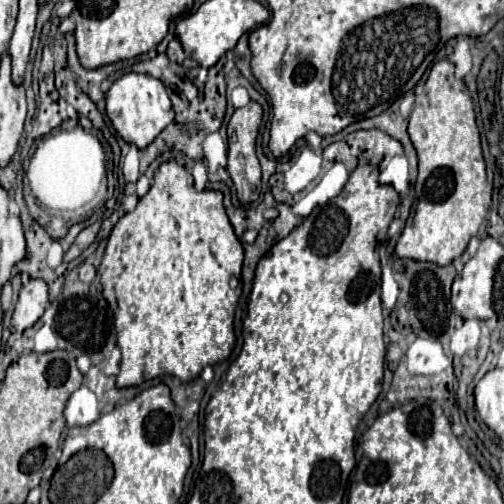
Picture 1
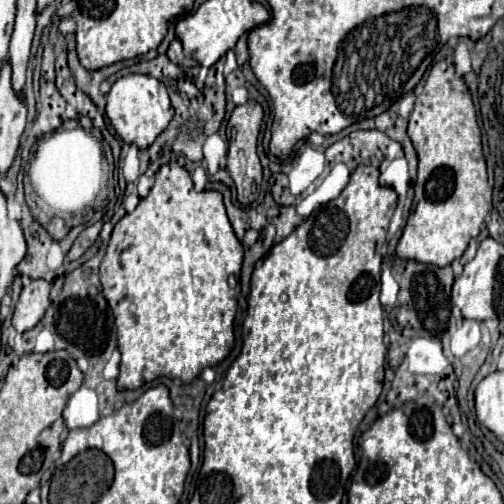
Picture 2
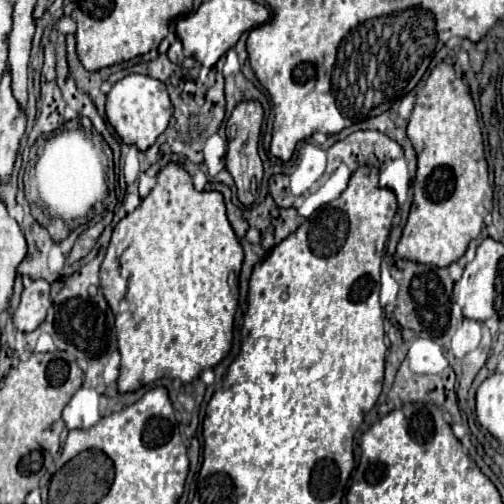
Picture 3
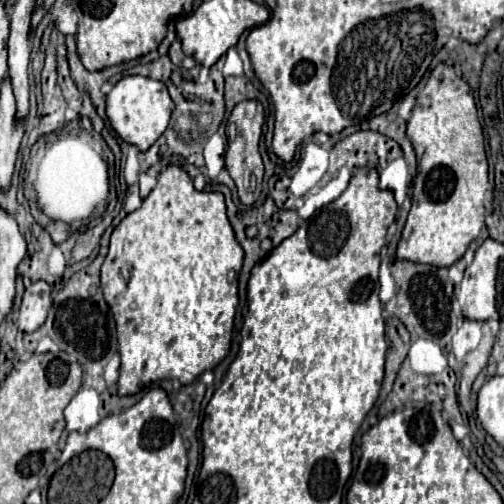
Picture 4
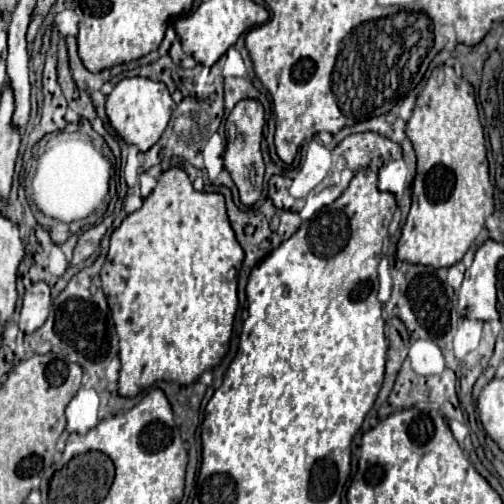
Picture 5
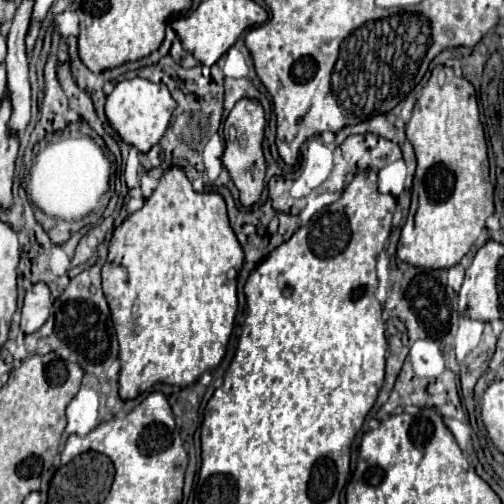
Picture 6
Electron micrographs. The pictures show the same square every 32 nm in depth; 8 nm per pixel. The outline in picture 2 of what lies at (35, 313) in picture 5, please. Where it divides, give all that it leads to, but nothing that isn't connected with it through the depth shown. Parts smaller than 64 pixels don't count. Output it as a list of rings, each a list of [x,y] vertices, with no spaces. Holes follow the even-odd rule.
[[[30,280],[22,288],[20,300],[18,300],[14,316],[12,316],[12,326],[18,332],[26,332],[40,322],[46,308],[52,303],[48,298],[50,288],[50,284],[46,280]]]

